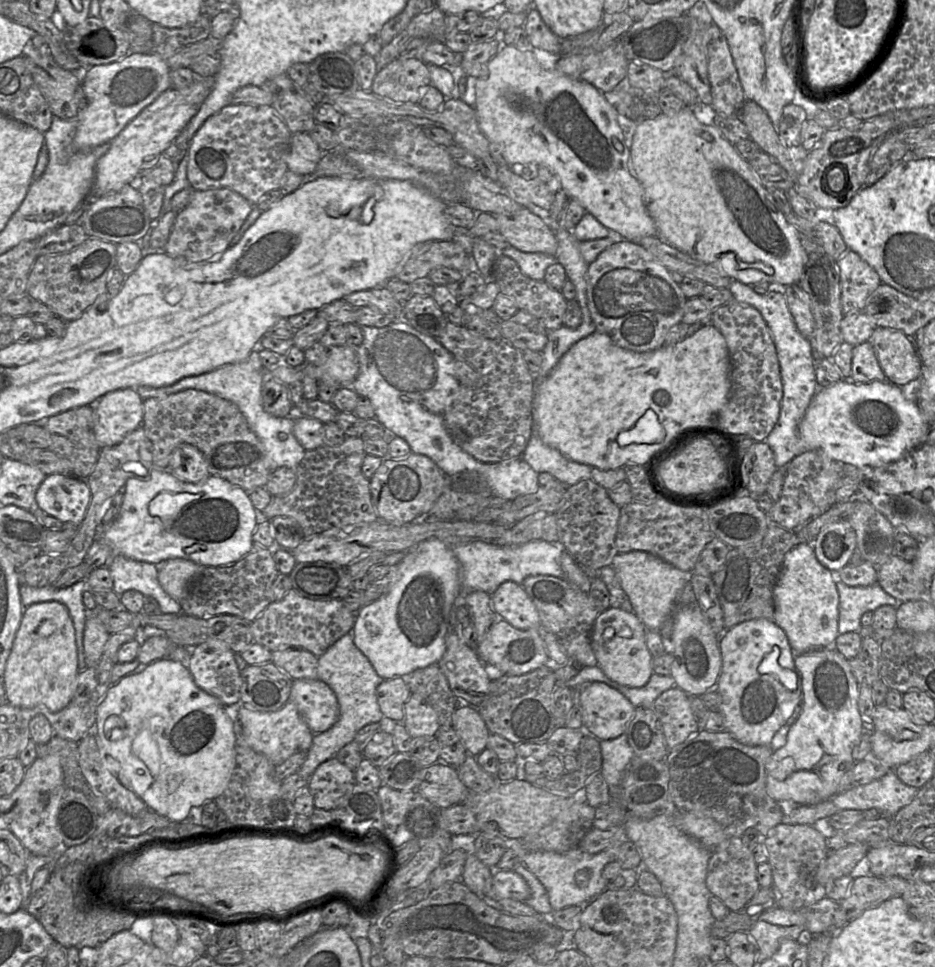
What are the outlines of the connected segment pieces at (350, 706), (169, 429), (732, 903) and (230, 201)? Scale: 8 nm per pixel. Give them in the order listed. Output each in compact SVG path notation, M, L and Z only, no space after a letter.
M351 632L338 639L318 657L317 678L334 691L339 704L339 718L329 730L314 734L308 752L298 752L276 765L274 772L277 780L283 781L296 772L303 778L310 779L317 767L335 757L341 748L352 742L361 728L380 722L384 717L376 697L376 689L383 679L376 673L368 658L355 646Z
M188 389L164 398L148 398L143 401L141 426L152 443L154 468L168 469L173 450L187 443L201 451L212 476L225 479L245 491L265 487L268 481L271 471L267 467L264 446L239 408L219 396Z
M728 837L711 852L707 866L706 886L729 911L737 911L746 905L760 888L757 881L757 865L752 852L744 845L741 837Z
M228 188L193 190L190 202L176 214L164 252L190 263L206 261L221 255L237 234L254 206L239 193Z

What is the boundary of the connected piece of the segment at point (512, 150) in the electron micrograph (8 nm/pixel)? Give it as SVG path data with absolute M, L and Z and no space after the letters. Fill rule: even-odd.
M504 45L489 61L486 68L486 77L476 79L476 102L474 110L479 127L488 140L497 147L509 165L535 163L547 166L558 177L562 189L571 199L577 199L586 211L591 213L602 225L610 231L618 233L627 241L638 243L644 237L657 236L656 225L648 214L644 203L642 186L633 176L630 150L625 143L625 138L618 121L617 110L606 100L604 93L586 81L573 79L556 69L544 68L539 63L532 49L519 50L511 45Z

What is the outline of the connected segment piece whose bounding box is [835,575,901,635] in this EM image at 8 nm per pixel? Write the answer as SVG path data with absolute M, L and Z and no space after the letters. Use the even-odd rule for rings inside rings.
M839 575L835 577L839 594L838 634L858 632L861 628L861 617L866 612L874 612L881 606L890 605L897 609L901 602L887 594L878 583L867 587L850 587L840 581Z

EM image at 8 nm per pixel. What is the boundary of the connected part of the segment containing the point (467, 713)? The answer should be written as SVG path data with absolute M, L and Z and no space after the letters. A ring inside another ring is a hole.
M469 705L456 708L452 718L452 727L468 754L477 756L487 748L490 732L475 707Z

